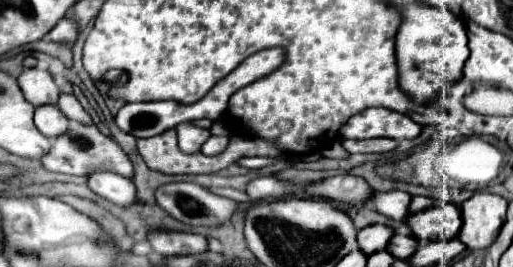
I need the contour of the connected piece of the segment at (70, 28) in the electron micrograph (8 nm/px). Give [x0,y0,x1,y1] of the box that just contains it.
[49,19,77,45]

